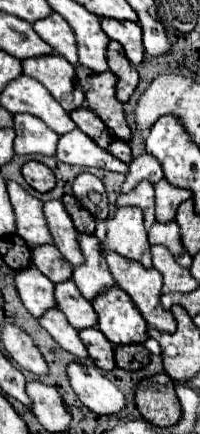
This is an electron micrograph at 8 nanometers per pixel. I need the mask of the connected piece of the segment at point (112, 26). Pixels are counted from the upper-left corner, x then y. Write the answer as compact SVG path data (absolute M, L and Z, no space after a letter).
M102 19L102 29L104 33L118 41L124 47L124 53L130 63L138 65L144 57L142 49L142 31L140 25L134 21L118 21L118 19Z

